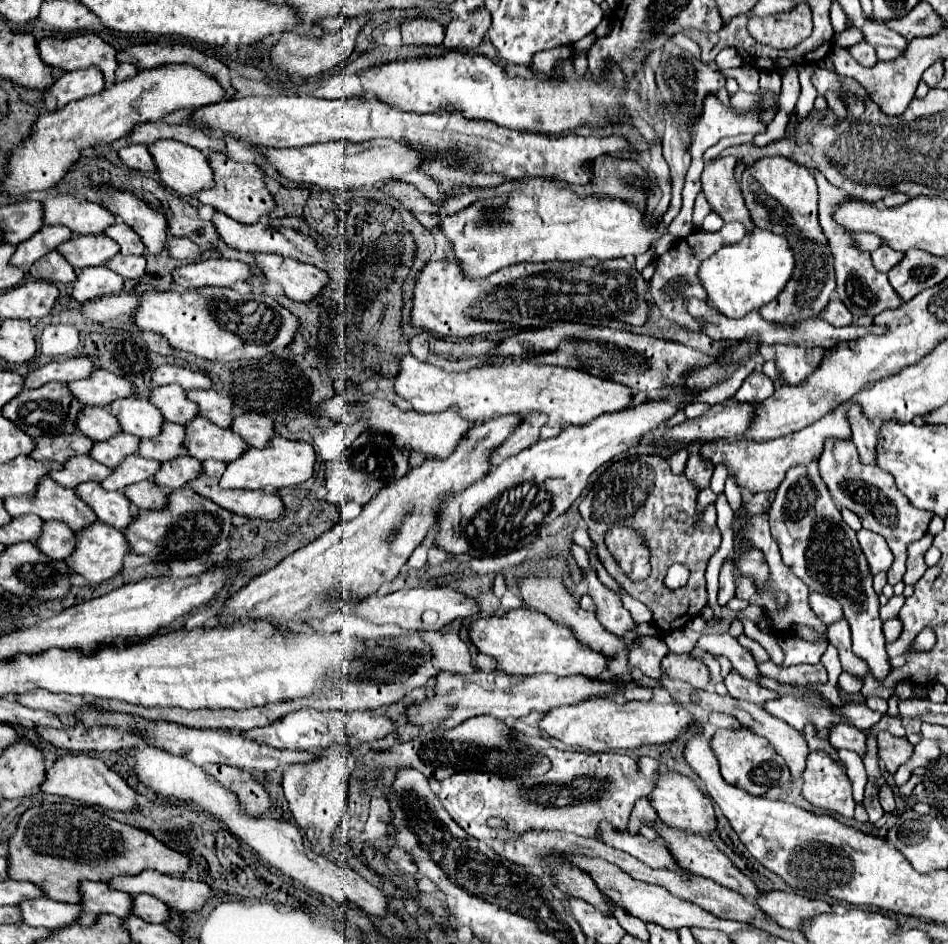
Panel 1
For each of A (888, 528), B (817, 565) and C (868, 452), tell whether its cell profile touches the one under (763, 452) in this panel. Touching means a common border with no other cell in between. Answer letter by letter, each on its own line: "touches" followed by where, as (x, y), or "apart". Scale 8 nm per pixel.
A: touches (831, 439)
B: touches (792, 468)
C: touches (848, 421)

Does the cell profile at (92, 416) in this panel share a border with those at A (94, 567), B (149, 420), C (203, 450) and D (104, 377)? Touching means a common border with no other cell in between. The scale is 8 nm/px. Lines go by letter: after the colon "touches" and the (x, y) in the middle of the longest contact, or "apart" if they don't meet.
A: apart
B: touches (116, 419)
C: apart
D: touches (96, 405)

